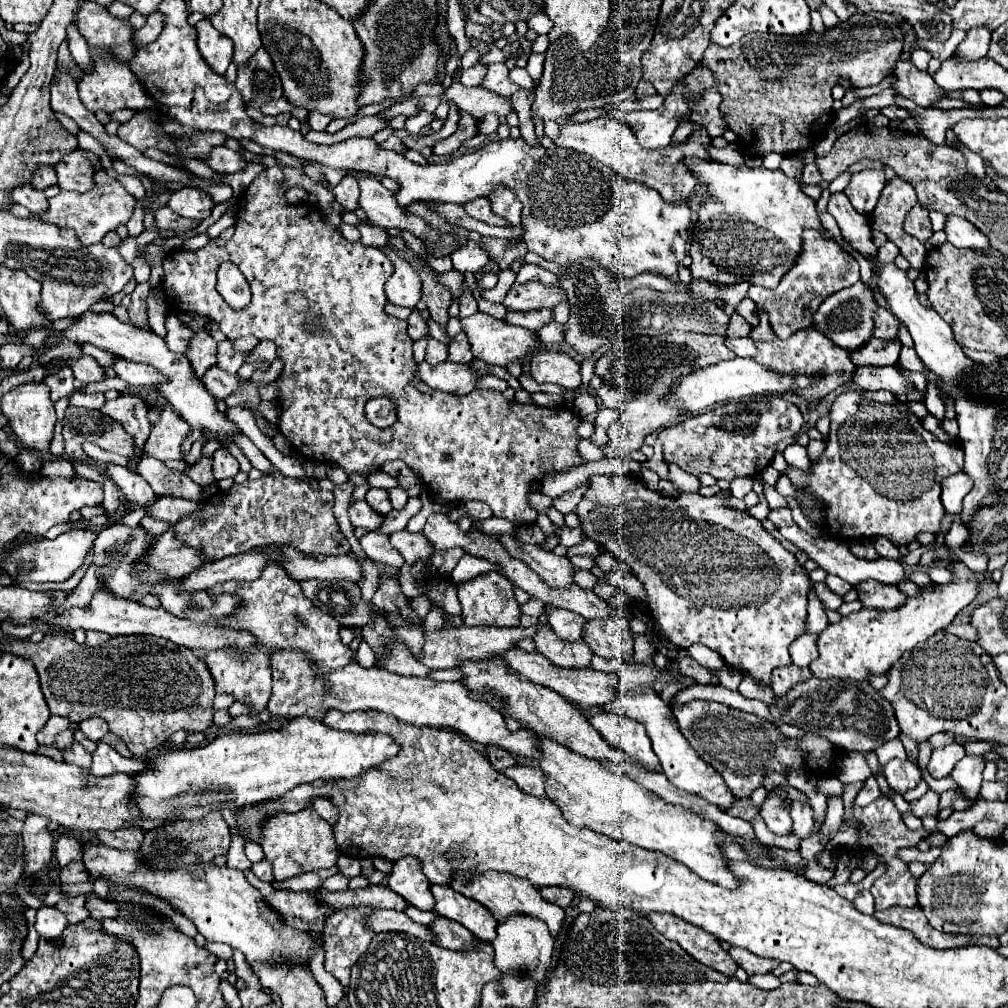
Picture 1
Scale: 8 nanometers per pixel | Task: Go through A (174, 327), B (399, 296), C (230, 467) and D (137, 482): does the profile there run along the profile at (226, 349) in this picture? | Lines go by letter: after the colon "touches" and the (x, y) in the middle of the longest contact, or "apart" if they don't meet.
A: apart
B: apart
C: apart
D: apart

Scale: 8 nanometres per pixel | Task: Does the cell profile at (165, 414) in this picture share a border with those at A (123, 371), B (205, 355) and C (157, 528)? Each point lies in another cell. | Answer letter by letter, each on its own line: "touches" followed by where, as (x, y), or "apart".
A: apart
B: apart
C: apart

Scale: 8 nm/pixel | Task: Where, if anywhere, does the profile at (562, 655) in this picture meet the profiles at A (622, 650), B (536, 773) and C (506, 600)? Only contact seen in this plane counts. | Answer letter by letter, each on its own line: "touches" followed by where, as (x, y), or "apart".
A: touches (588, 646)
B: apart
C: apart

